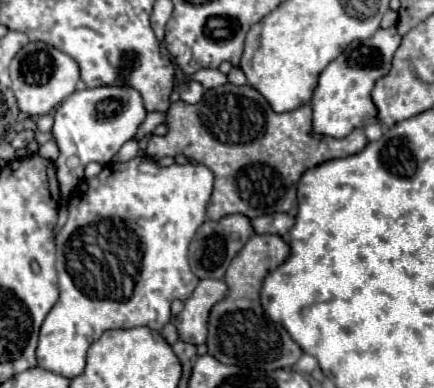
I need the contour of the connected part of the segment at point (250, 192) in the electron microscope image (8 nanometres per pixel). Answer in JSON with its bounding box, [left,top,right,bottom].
[146,84,366,220]

